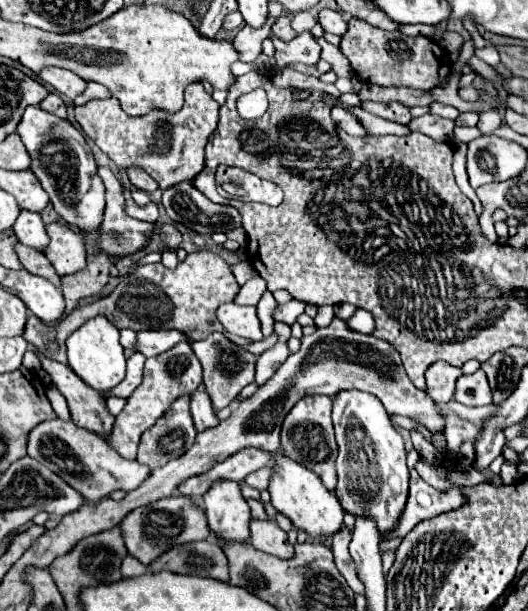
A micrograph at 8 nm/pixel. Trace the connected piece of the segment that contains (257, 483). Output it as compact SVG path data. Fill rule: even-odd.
M267 469L253 471L253 473L249 473L249 475L245 477L245 483L247 483L249 487L253 487L253 489L263 491L263 489L267 489L267 475L271 475Z

